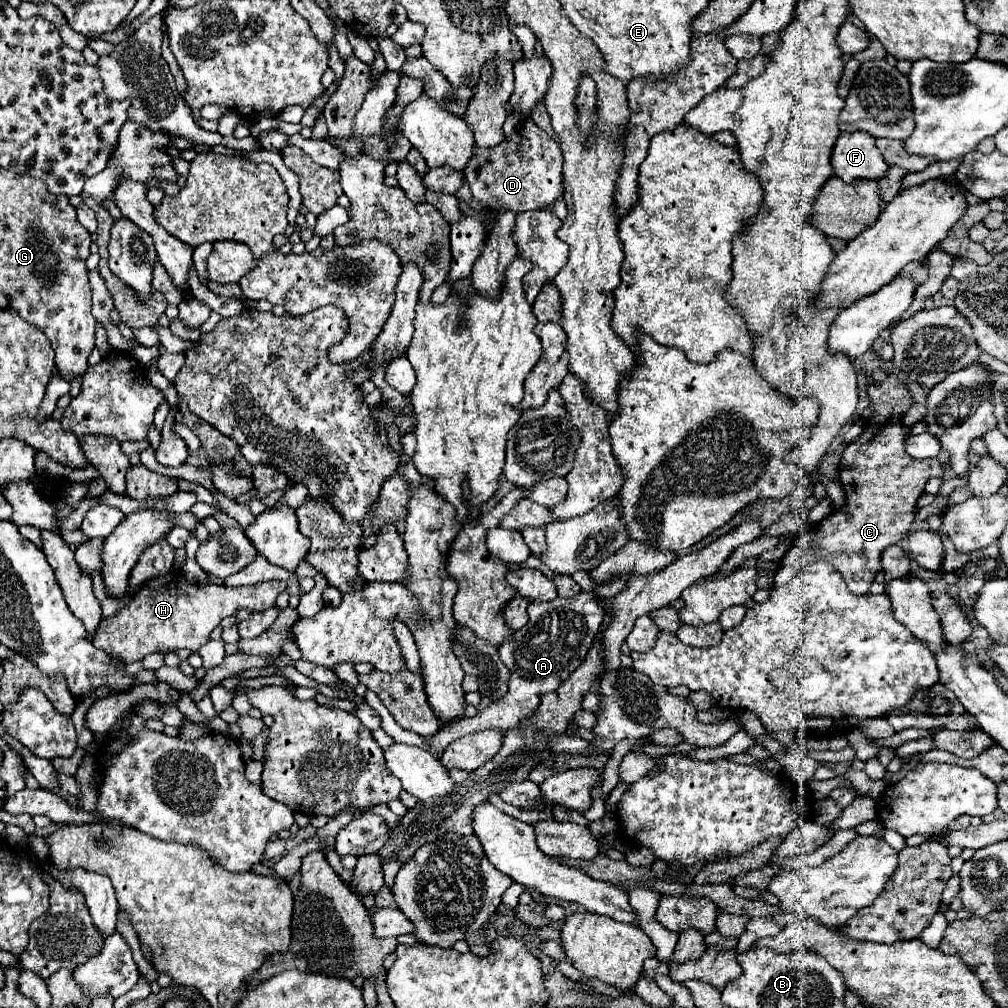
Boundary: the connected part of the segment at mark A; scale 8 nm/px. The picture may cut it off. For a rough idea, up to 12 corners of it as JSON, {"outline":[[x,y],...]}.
{"outline":[[593,592],[531,602],[499,646],[507,694],[425,742],[443,752],[509,732],[585,660],[605,610]]}

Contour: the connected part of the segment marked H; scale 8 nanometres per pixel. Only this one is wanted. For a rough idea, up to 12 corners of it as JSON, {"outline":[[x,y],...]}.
{"outline":[[147,580],[101,620],[97,648],[127,660],[197,652],[223,618],[273,608],[287,584]]}

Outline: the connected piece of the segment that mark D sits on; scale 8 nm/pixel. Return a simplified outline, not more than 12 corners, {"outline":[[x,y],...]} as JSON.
{"outline":[[531,118],[473,148],[465,178],[491,210],[563,192],[563,156]]}

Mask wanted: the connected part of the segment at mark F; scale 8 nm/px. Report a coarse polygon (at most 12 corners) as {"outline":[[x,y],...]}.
{"outline":[[841,132],[831,166],[845,182],[889,168],[867,132]]}

